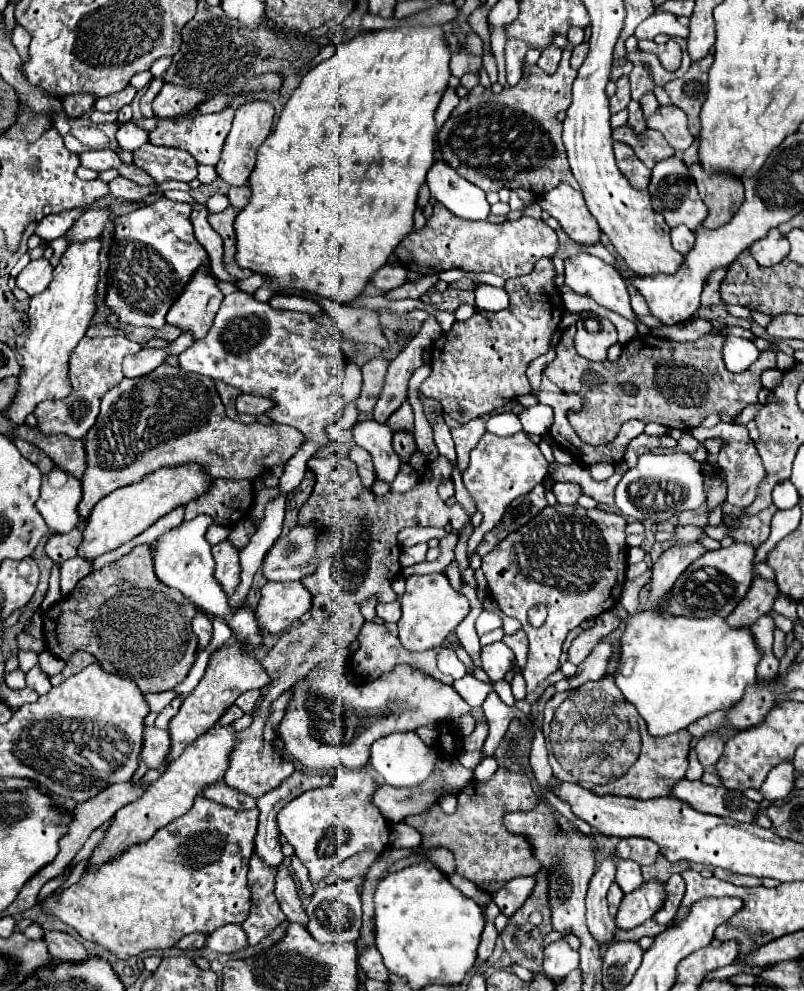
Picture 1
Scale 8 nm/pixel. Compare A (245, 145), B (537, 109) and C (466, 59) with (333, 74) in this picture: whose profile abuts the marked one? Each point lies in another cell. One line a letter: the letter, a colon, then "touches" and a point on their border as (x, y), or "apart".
A: touches (256, 156)
B: touches (436, 140)
C: touches (450, 66)

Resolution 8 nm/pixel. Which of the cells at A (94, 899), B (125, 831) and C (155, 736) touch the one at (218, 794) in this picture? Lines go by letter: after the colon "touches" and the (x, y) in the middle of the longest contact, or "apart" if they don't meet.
A: touches (227, 806)
B: touches (211, 785)
C: apart

